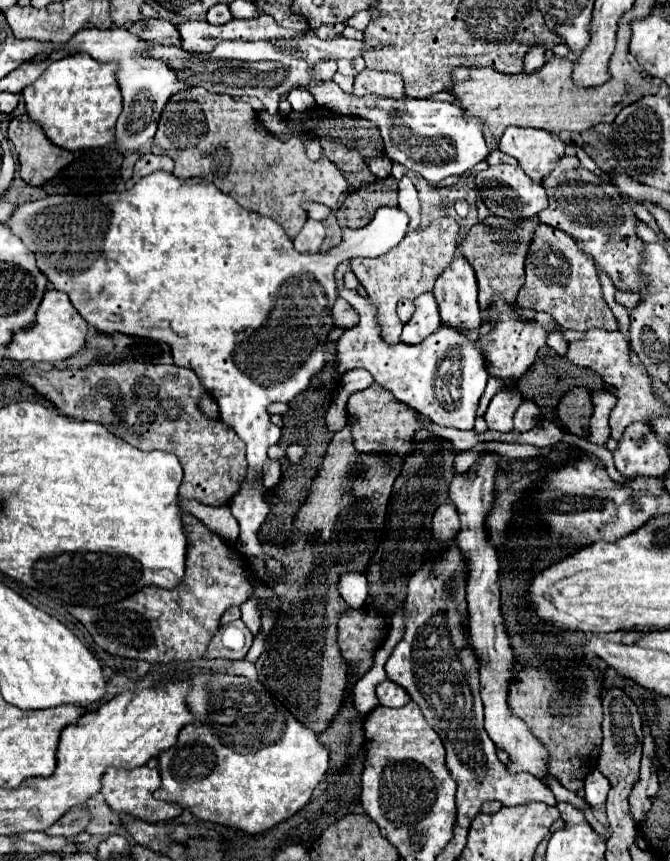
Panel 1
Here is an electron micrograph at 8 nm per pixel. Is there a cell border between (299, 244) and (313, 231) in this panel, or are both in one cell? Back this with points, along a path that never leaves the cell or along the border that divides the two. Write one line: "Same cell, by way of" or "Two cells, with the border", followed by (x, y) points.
Same cell, by way of (309, 241)

